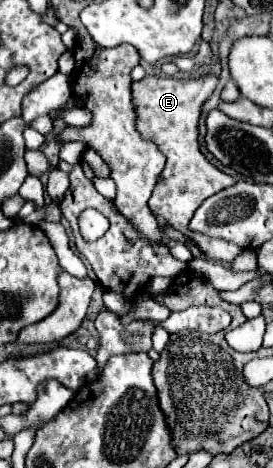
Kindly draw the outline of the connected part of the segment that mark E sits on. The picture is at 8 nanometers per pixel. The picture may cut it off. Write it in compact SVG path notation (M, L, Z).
M145 76L139 82L135 82L131 88L133 88L133 100L137 104L137 114L141 116L141 132L145 132L145 136L149 136L151 140L157 140L161 152L167 158L163 168L165 180L155 186L153 196L149 198L151 212L155 216L163 216L169 222L169 226L177 228L187 238L192 238L191 240L209 258L229 264L235 260L235 256L243 248L239 248L233 242L227 242L221 238L210 238L205 234L189 230L189 220L193 218L193 212L201 206L201 202L235 182L233 176L215 168L199 148L201 108L211 98L215 86L217 86L217 78L213 76L191 78L191 80L177 80L167 76L161 76L161 78Z

